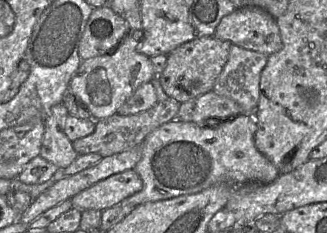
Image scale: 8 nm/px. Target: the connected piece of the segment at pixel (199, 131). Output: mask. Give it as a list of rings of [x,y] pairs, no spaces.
[[[238,114],[213,127],[201,127],[178,119],[161,125],[145,137],[142,143],[142,157],[134,168],[143,182],[142,190],[123,199],[119,204],[136,207],[147,202],[195,194],[217,184],[271,183],[280,174],[277,168],[256,149],[255,132],[256,122],[254,116],[249,114]]]

